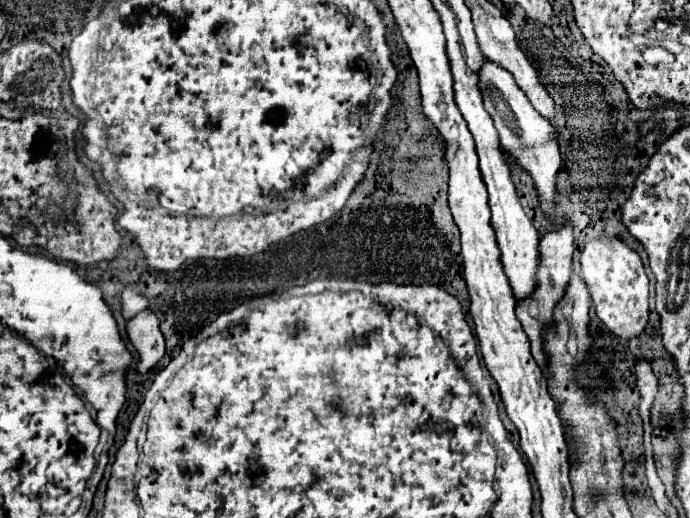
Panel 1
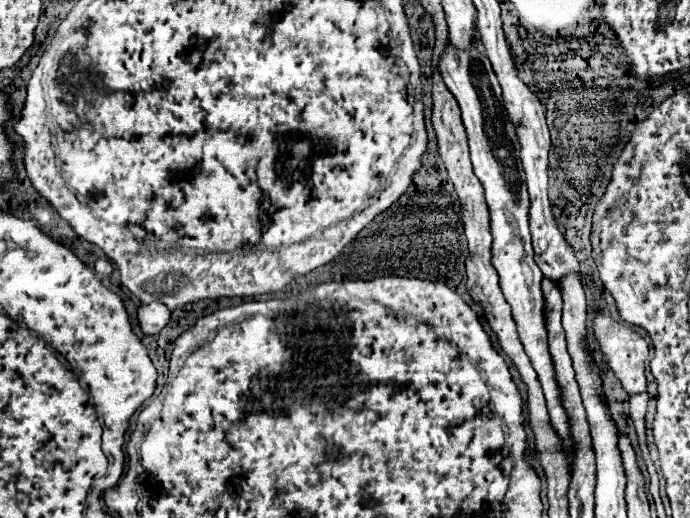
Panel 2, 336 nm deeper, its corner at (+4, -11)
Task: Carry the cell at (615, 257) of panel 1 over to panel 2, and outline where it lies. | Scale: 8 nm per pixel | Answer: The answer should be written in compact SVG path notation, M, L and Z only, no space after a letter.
M599 314L593 322L595 328L595 336L601 344L601 352L607 356L609 360L609 368L615 372L615 376L621 380L623 388L633 396L633 394L641 394L647 392L647 376L645 376L645 360L649 354L649 346L647 342L633 332L631 328L625 328L623 324L615 322L611 316L603 316Z

